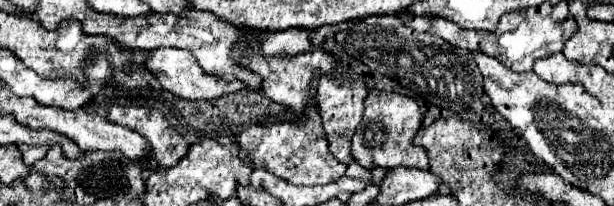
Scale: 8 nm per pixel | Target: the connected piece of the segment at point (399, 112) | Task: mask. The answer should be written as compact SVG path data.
M370 90L364 100L364 116L356 134L352 136L352 156L360 166L372 170L374 166L412 166L428 170L428 156L422 146L414 144L414 136L422 126L422 112L414 98L396 92Z

